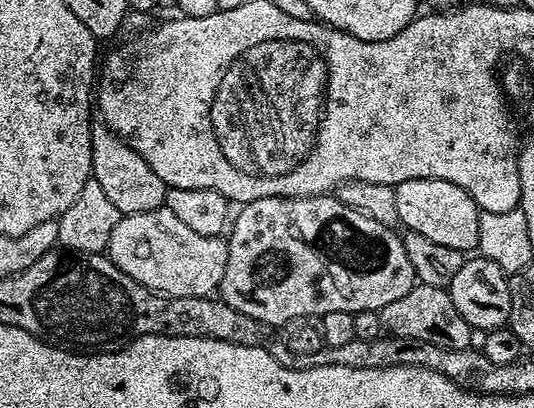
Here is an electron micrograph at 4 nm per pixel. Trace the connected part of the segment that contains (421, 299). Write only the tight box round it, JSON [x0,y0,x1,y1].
[379,282,474,349]

